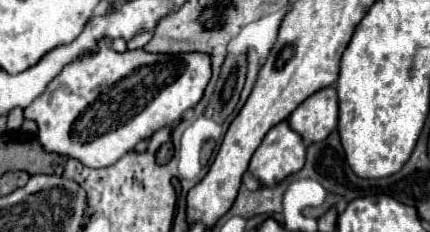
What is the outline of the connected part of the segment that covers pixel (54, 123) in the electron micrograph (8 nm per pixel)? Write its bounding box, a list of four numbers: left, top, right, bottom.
[25,41,211,169]

